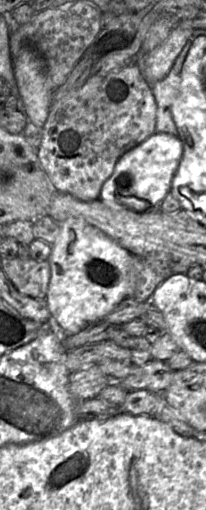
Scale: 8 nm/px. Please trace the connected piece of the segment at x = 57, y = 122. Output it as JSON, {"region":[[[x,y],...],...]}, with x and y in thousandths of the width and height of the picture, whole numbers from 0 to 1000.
{"region":[[[650,122],[510,149],[442,147],[379,175],[345,178],[262,175],[233,229],[204,251],[180,306],[267,373],[408,394],[476,390],[490,369],[544,343],[573,312],[757,259],[757,222],[762,206],[738,167]]]}

